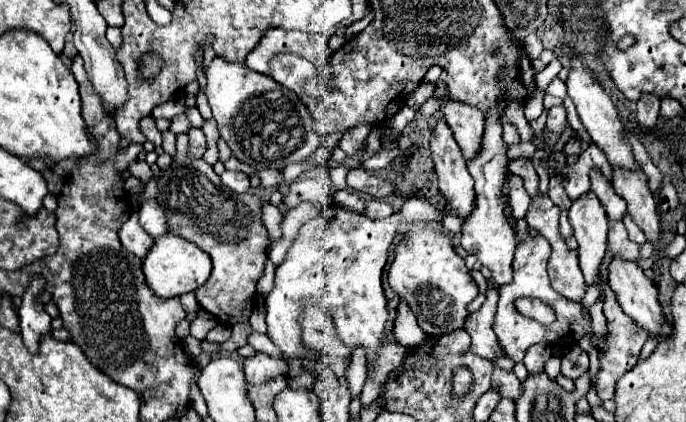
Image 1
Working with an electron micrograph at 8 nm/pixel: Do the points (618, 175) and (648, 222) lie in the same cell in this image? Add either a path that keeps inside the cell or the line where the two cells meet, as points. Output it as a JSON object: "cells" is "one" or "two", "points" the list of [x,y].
{"cells":"one","points":[[637,199]]}

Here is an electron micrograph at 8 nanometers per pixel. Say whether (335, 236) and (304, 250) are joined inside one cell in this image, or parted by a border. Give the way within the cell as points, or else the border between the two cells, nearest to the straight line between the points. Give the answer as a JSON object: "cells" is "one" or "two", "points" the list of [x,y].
{"cells":"one","points":[[319,243]]}

